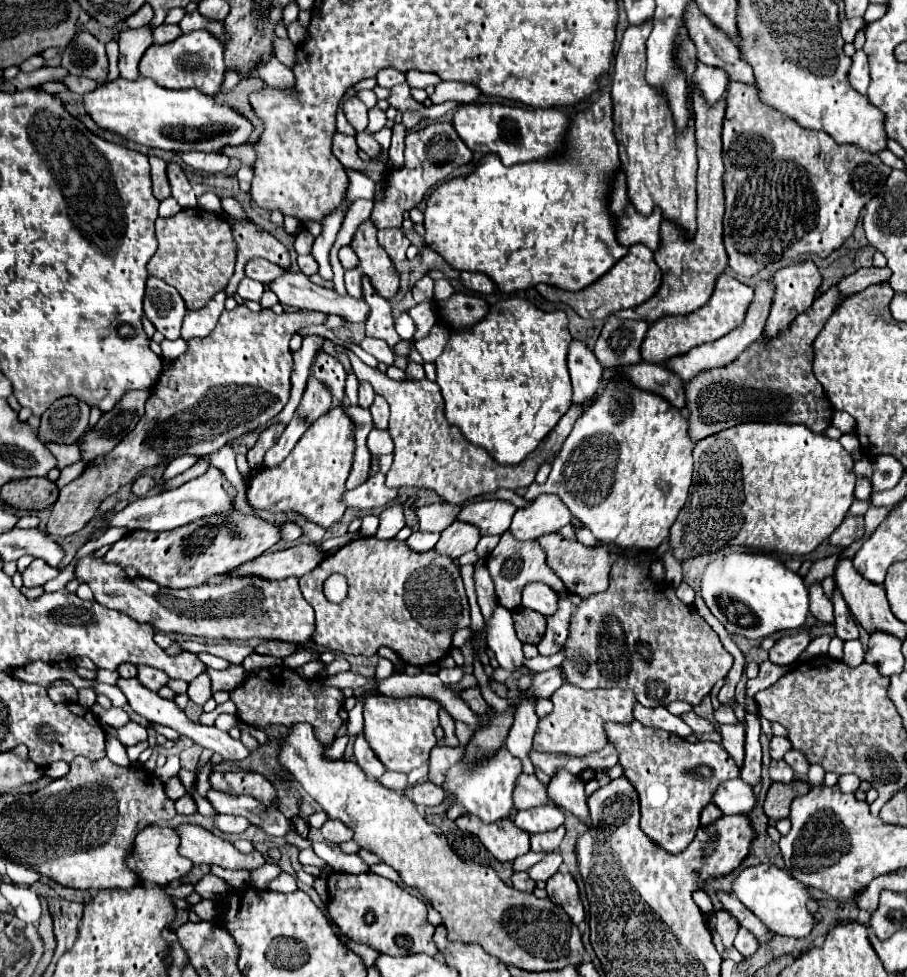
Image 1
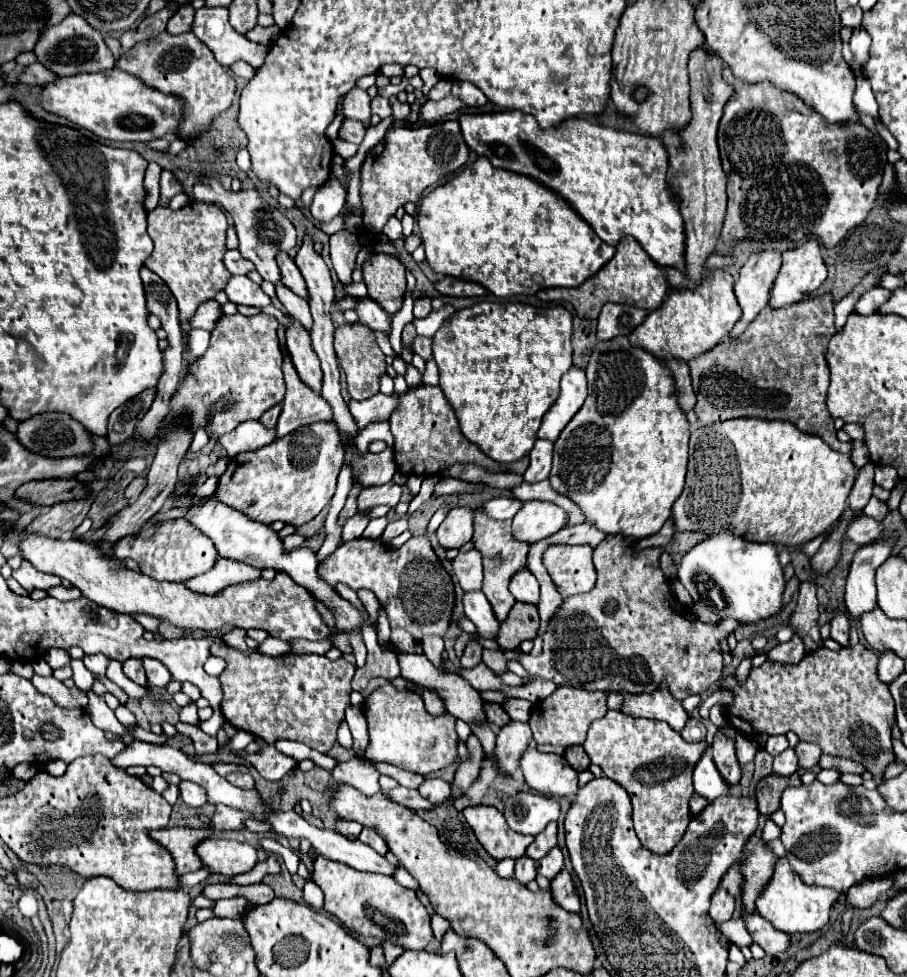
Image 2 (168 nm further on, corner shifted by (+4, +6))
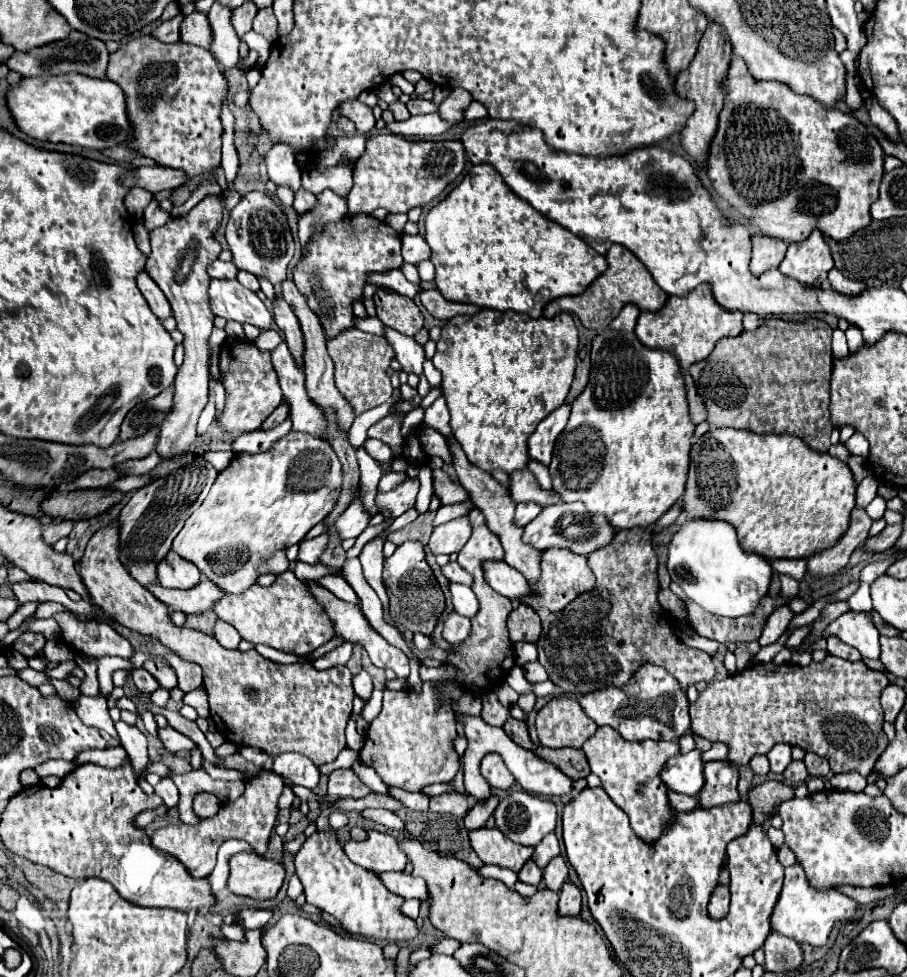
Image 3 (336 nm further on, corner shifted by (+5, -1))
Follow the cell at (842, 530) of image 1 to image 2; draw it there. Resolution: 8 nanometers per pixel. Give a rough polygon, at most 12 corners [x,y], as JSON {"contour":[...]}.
{"contour":[[861,515],[845,537],[859,547],[883,537],[883,523]]}

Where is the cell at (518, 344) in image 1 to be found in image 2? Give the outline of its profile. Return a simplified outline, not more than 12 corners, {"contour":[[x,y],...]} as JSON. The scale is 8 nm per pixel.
{"contour":[[481,301],[433,337],[461,433],[537,441],[571,361],[559,305]]}

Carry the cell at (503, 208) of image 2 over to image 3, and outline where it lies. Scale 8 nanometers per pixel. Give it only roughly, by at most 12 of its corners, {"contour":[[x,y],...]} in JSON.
{"contour":[[488,164],[428,212],[444,298],[540,318],[608,268]]}

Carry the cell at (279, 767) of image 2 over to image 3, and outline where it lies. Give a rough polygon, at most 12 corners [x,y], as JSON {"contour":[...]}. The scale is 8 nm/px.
{"contour":[[260,770],[236,802],[198,826],[156,830],[152,846],[192,878],[214,870],[228,838],[262,856],[284,778]]}

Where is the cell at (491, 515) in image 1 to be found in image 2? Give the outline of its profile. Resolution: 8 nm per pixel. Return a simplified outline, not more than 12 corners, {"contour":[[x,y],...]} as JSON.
{"contour":[[497,497],[483,503],[493,519],[513,519],[521,501]]}

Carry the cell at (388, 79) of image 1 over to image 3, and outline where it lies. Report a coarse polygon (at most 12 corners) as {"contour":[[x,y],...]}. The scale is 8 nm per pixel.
{"contour":[[402,74],[390,76],[388,82],[398,86],[408,96],[414,86]]}

